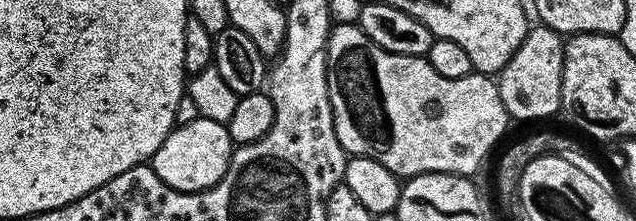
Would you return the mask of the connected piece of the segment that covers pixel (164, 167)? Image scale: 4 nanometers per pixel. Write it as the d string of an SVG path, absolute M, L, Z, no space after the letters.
M198 117L184 126L175 126L161 144L161 148L157 148L157 152L149 159L149 164L155 169L161 181L169 184L169 188L181 190L185 194L194 194L217 185L223 179L227 166L231 163L232 153L233 143L228 127L224 123Z

